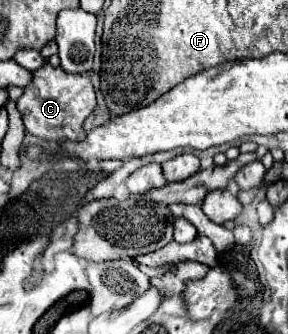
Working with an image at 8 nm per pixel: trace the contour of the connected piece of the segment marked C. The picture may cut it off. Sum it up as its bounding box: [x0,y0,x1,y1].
[17,64,95,142]

